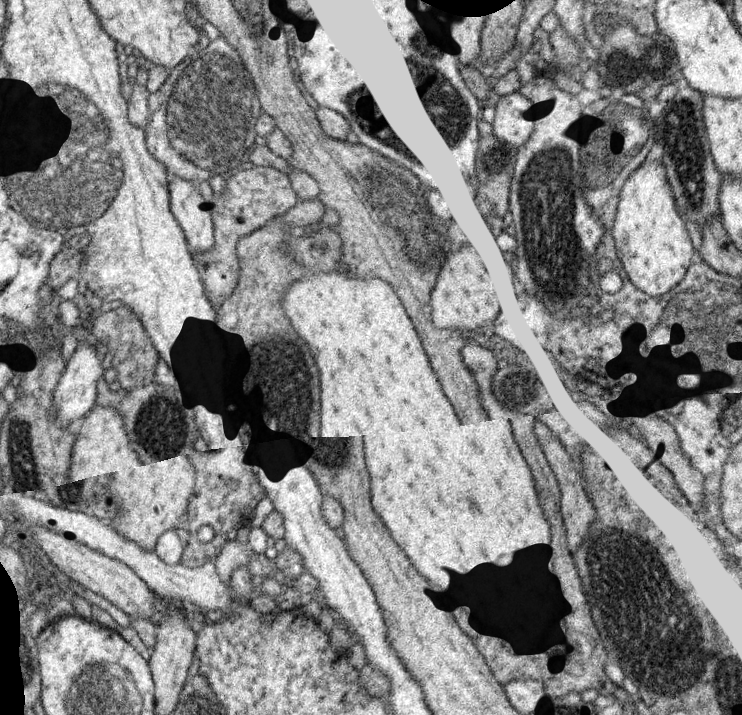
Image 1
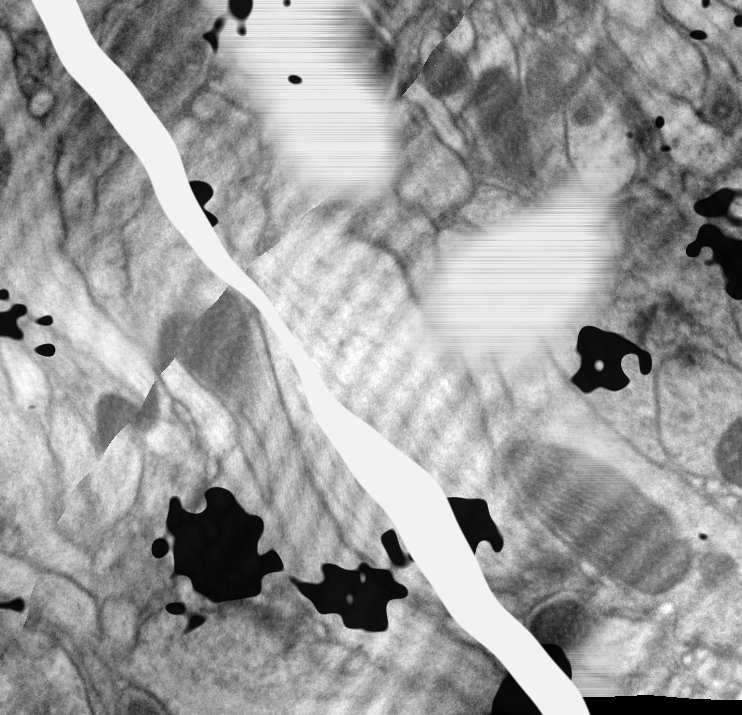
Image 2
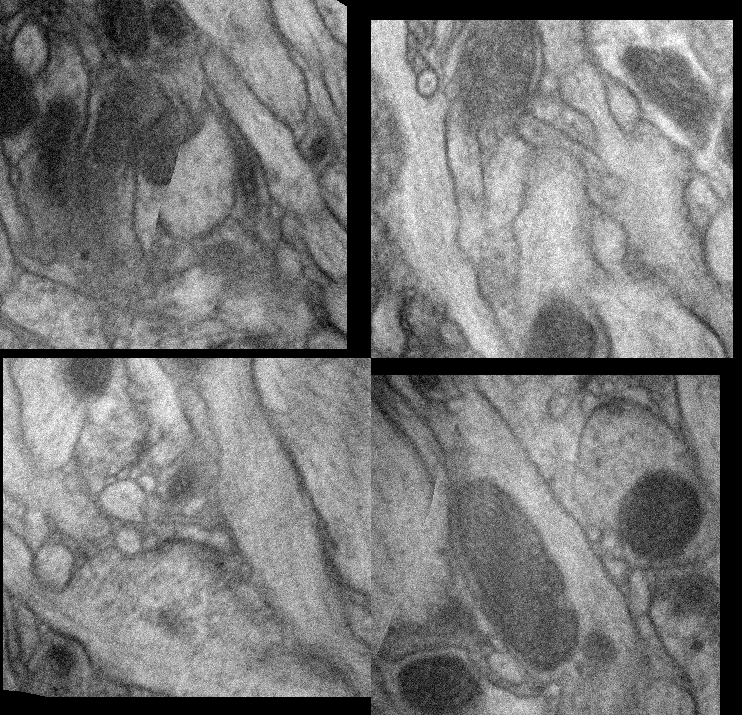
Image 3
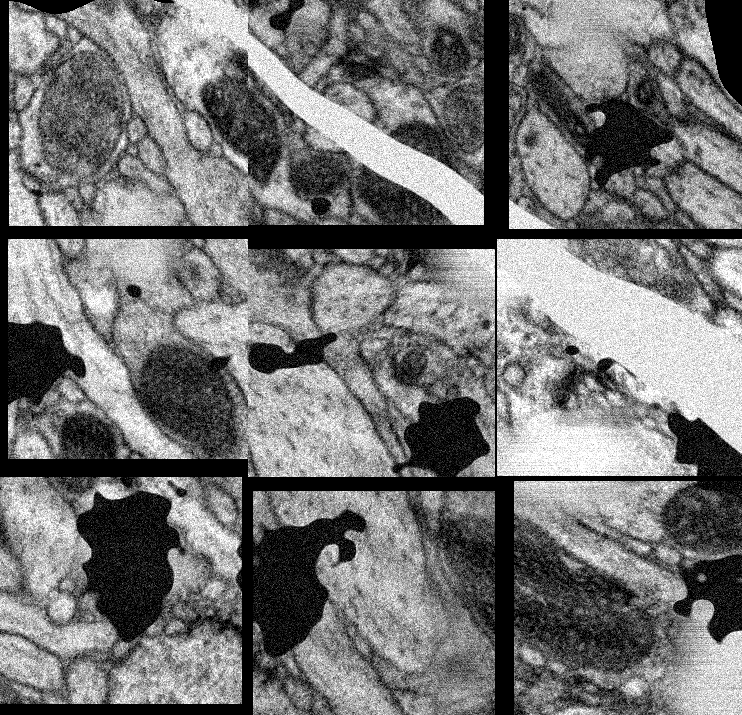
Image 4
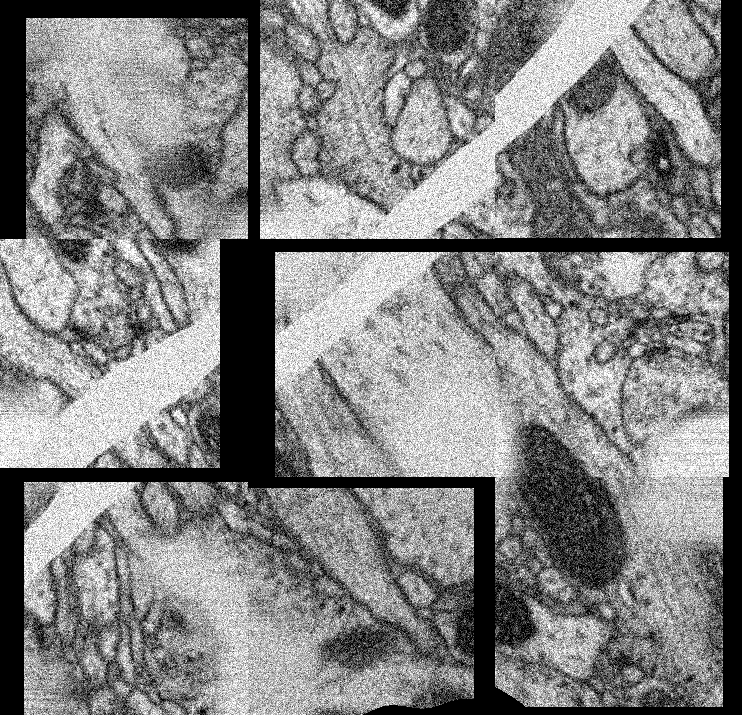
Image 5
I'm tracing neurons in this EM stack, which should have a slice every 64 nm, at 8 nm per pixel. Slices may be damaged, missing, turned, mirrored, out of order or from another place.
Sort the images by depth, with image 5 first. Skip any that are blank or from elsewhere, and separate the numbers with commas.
5, 3, 2, 4, 1

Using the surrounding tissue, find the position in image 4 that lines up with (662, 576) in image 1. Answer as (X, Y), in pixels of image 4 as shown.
(567, 559)

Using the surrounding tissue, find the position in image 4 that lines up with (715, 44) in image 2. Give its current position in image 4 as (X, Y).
(629, 31)

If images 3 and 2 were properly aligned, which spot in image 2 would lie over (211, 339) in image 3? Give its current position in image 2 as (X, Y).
(639, 303)

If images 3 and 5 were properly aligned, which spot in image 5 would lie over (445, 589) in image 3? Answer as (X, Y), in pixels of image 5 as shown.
(502, 517)

